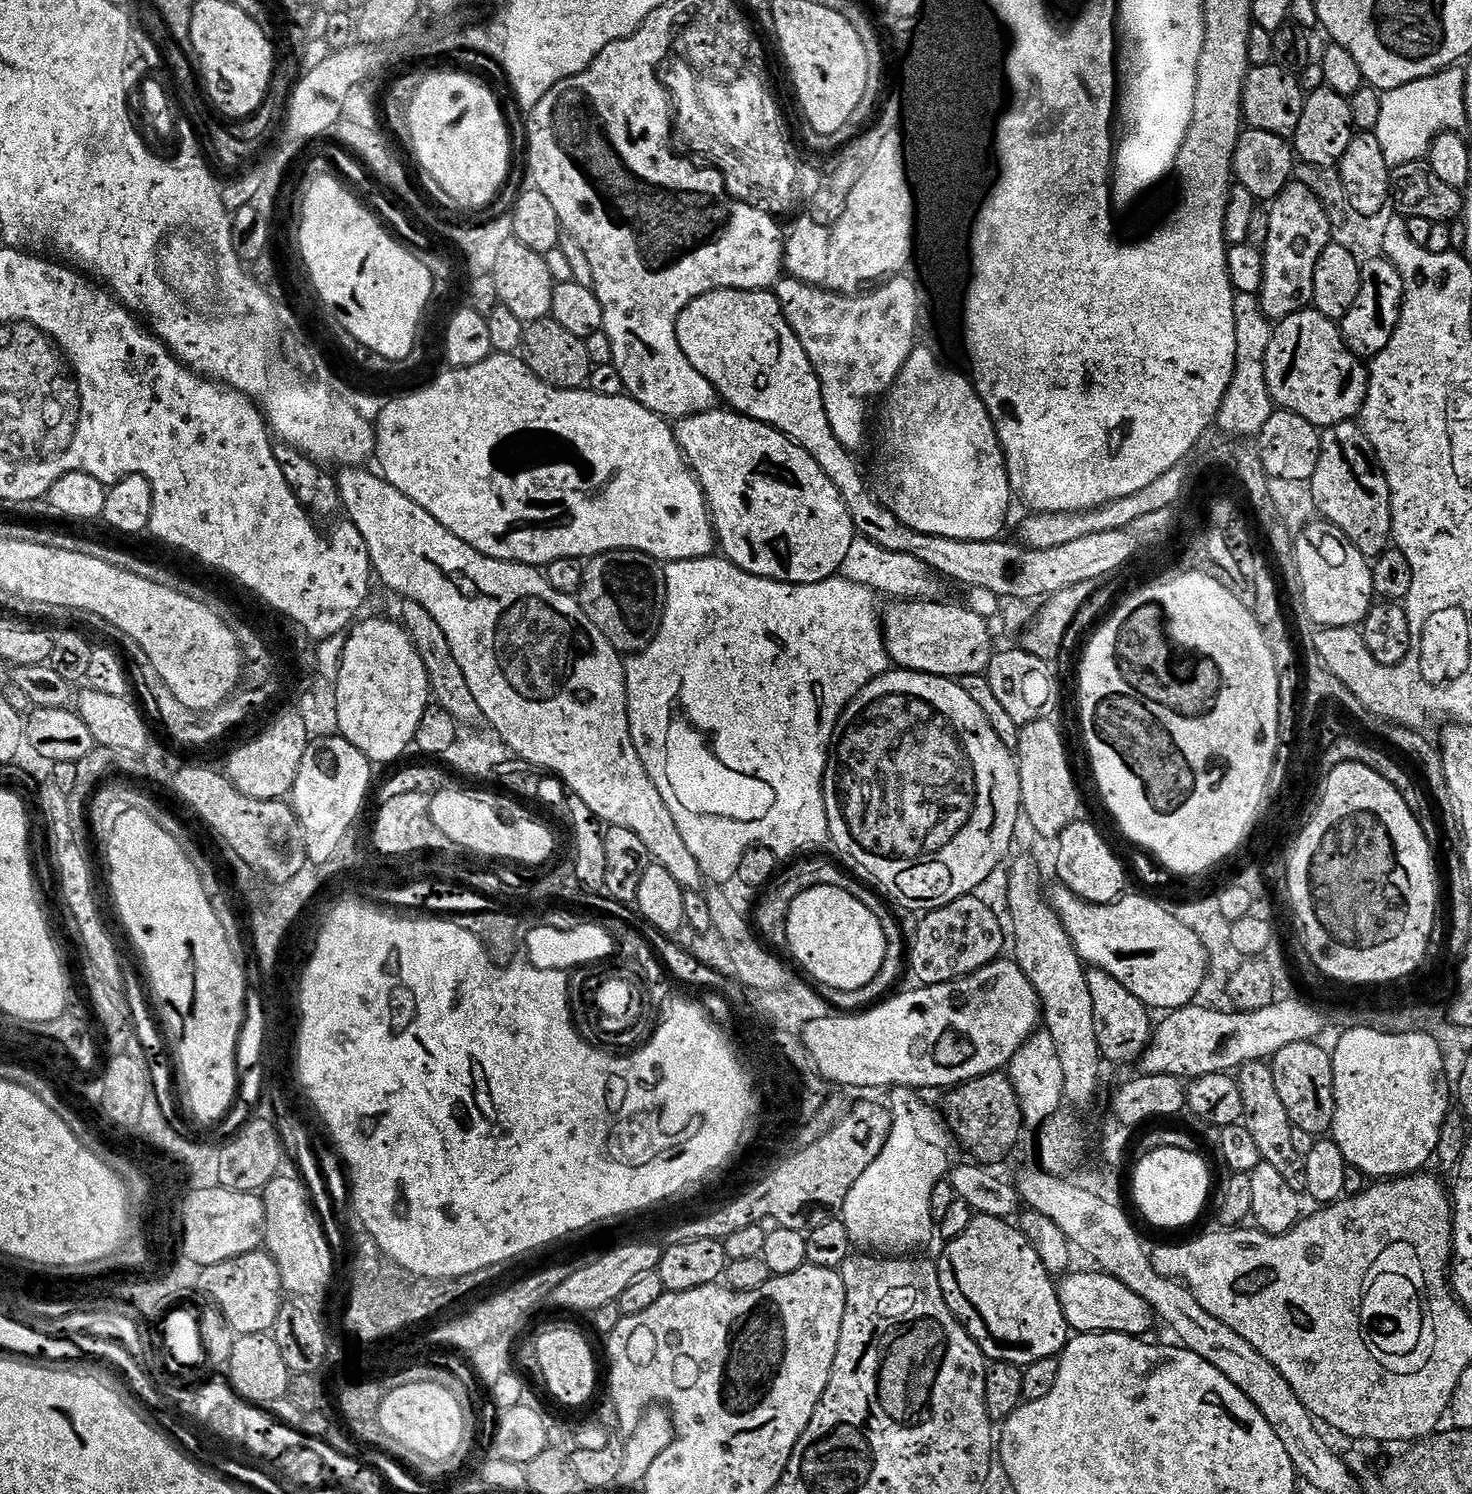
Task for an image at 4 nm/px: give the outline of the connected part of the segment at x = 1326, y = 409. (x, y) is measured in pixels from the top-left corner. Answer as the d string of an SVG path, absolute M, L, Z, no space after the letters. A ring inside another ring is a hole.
M1320 320L1301 330L1300 337L1296 340L1296 357L1293 358L1288 372L1280 368L1280 352L1277 348L1272 346L1267 354L1267 379L1271 384L1271 398L1281 409L1297 412L1317 426L1339 424L1340 421L1347 421L1360 414L1367 394L1369 369L1345 347L1340 329L1335 323L1332 325L1328 320Z

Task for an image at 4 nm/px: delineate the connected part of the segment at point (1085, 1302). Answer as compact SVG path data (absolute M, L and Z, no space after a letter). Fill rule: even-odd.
M1100 1270L1094 1272L1072 1272L1059 1281L1060 1301L1064 1307L1064 1317L1073 1333L1125 1332L1128 1336L1147 1337L1154 1311L1150 1304L1127 1288L1118 1278L1105 1275Z

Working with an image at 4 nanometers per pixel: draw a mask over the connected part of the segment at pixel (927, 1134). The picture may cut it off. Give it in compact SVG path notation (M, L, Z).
M903 1088L899 1092L889 1093L886 1099L892 1116L892 1128L888 1133L887 1144L878 1156L862 1172L858 1181L847 1191L840 1207L840 1218L844 1221L847 1234L853 1245L867 1245L880 1251L880 1254L904 1254L926 1243L936 1232L936 1218L932 1212L934 1190L938 1182L950 1168L950 1158L954 1152L951 1127L946 1126L943 1116L921 1096L917 1089Z

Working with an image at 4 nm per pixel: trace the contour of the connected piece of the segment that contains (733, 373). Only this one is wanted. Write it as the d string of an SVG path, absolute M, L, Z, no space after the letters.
M712 288L711 290L705 290L699 296L693 296L688 305L681 310L677 320L677 336L681 351L687 356L693 368L711 382L721 399L732 403L729 405L733 409L743 410L747 415L753 416L755 420L762 420L765 424L776 420L772 426L775 428L778 424L784 424L784 420L788 420L788 416L808 416L808 412L816 412L816 408L820 408L820 405L824 403L824 398L820 393L820 379L816 376L816 370L813 368L806 350L803 349L802 342L795 336L794 330L788 324L781 302L771 291L745 290L743 288Z

